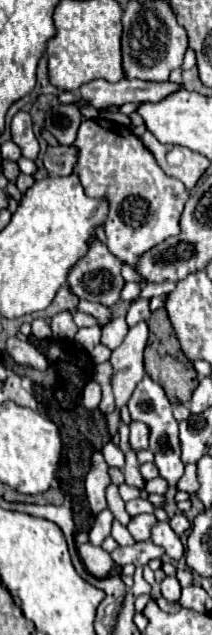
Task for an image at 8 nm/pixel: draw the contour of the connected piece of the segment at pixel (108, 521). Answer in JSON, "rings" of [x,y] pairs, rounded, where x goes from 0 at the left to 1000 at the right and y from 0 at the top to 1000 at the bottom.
{"rings":[[[509,800],[481,803],[481,806],[453,813],[453,822],[443,822],[434,835],[425,835],[425,854],[434,854],[434,857],[472,860],[481,850],[491,850],[500,844],[519,844],[528,819],[538,819],[538,813],[528,813],[528,806],[519,806]]]}

